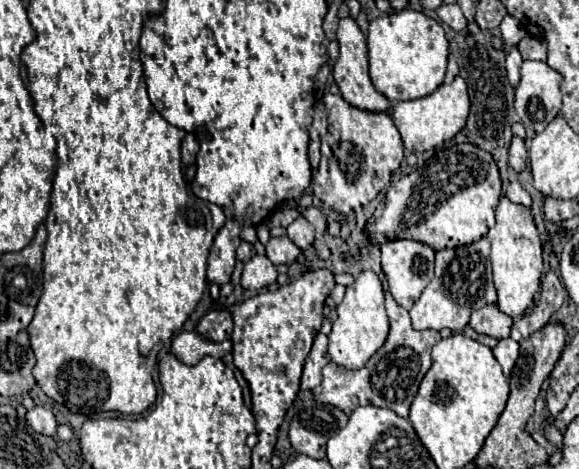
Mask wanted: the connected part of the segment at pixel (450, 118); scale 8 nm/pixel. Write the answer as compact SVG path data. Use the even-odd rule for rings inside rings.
M459 76L451 84L441 84L429 96L399 102L391 112L391 118L409 152L427 152L441 146L445 140L451 140L465 126L467 116L469 116L469 94L465 80Z

